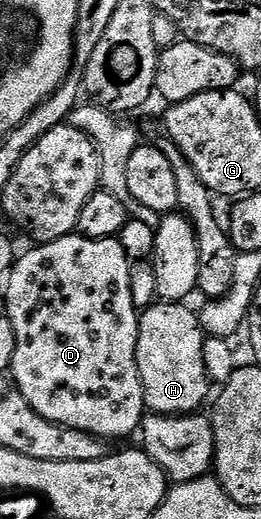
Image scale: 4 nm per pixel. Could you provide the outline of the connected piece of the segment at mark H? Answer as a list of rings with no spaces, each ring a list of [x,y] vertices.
[[[157,301],[151,307],[139,312],[140,328],[138,329],[138,373],[144,386],[144,406],[149,412],[158,415],[191,415],[199,412],[200,407],[208,399],[210,380],[206,373],[204,360],[204,326],[200,324],[200,316],[191,311],[184,303],[166,303]]]

